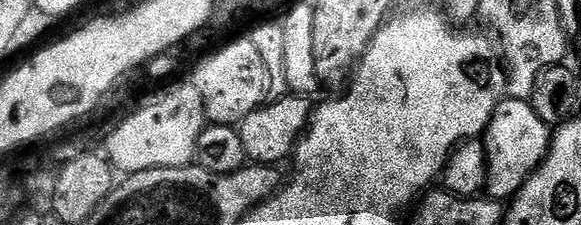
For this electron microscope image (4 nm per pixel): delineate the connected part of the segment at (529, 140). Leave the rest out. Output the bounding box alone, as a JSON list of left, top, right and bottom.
[482,97,552,201]

